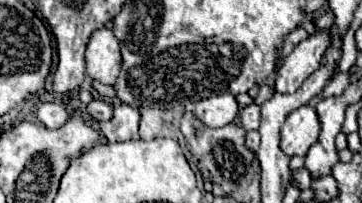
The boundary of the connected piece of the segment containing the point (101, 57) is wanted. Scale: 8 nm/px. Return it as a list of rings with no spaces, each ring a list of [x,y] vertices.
[[[110,27],[92,31],[86,45],[86,73],[106,85],[114,85],[122,65],[120,45]]]

